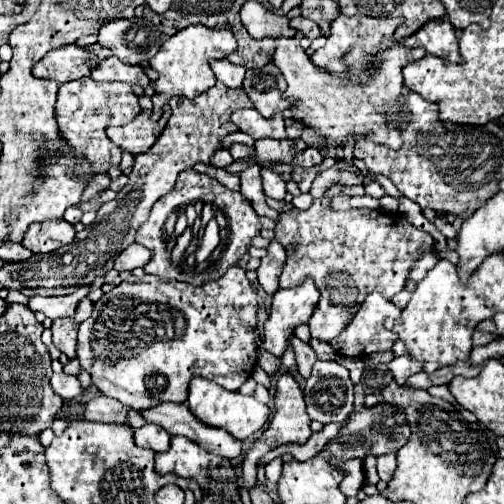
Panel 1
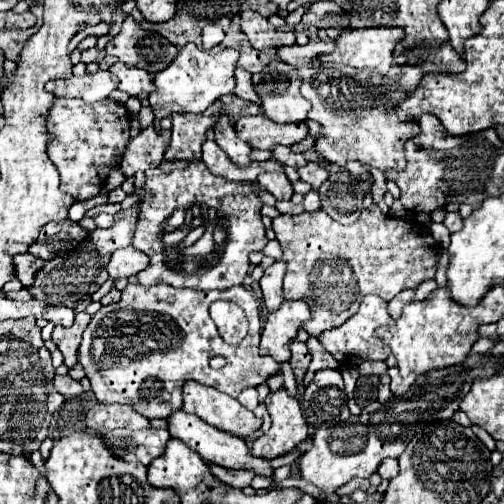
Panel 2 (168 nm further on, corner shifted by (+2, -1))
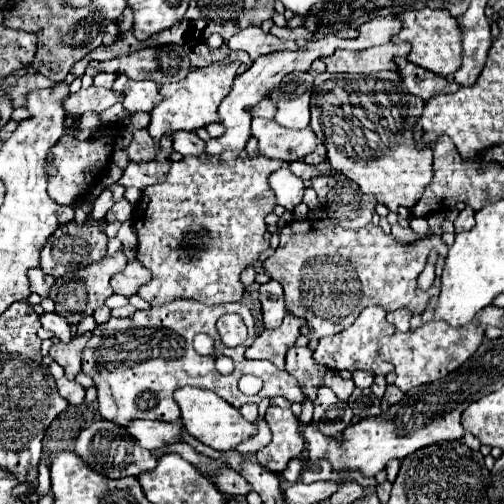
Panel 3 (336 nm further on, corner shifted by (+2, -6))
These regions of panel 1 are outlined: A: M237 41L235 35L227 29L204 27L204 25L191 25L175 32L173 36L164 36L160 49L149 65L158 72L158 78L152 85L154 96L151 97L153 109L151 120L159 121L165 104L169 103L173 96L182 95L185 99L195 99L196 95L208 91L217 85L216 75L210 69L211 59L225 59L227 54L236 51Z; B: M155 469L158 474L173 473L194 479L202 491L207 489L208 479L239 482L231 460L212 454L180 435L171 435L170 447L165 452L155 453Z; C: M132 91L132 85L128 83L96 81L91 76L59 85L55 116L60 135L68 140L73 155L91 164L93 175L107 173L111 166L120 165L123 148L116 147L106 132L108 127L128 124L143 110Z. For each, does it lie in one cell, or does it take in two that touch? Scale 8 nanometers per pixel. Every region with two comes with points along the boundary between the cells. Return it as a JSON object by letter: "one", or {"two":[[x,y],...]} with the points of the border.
{"A":"one","B":"one","C":"one"}

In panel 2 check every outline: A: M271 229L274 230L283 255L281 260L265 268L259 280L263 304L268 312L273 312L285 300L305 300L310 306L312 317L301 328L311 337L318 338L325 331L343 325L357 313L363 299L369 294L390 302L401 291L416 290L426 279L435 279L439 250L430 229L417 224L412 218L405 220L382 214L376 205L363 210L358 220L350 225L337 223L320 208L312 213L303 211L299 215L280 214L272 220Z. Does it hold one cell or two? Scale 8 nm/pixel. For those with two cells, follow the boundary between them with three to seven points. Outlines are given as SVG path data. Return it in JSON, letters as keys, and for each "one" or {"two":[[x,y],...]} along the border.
{"A":{"two":[[280,260],[285,265],[285,272],[281,283],[281,294],[284,300]]}}

